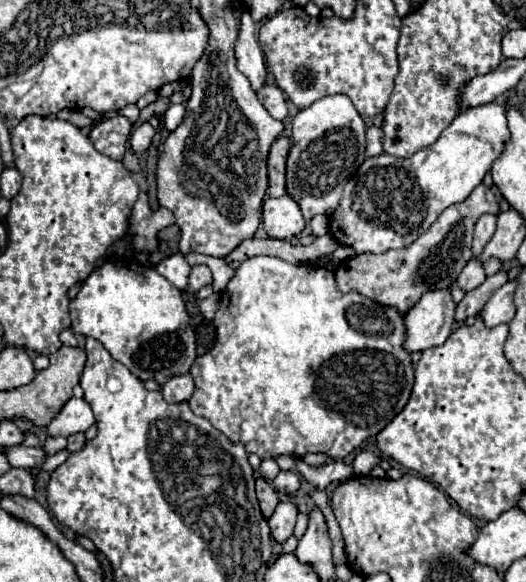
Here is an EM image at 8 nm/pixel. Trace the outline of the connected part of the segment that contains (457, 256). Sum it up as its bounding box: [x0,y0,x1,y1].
[336,184,498,314]

